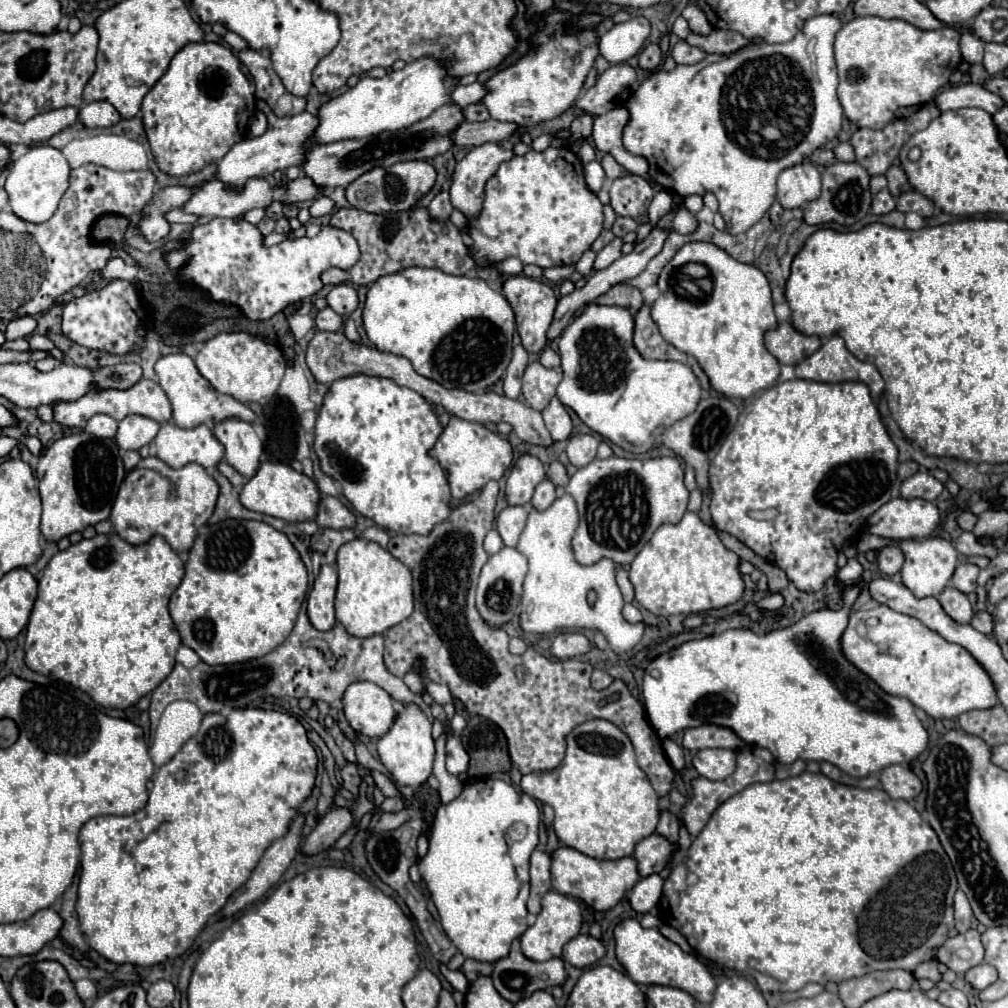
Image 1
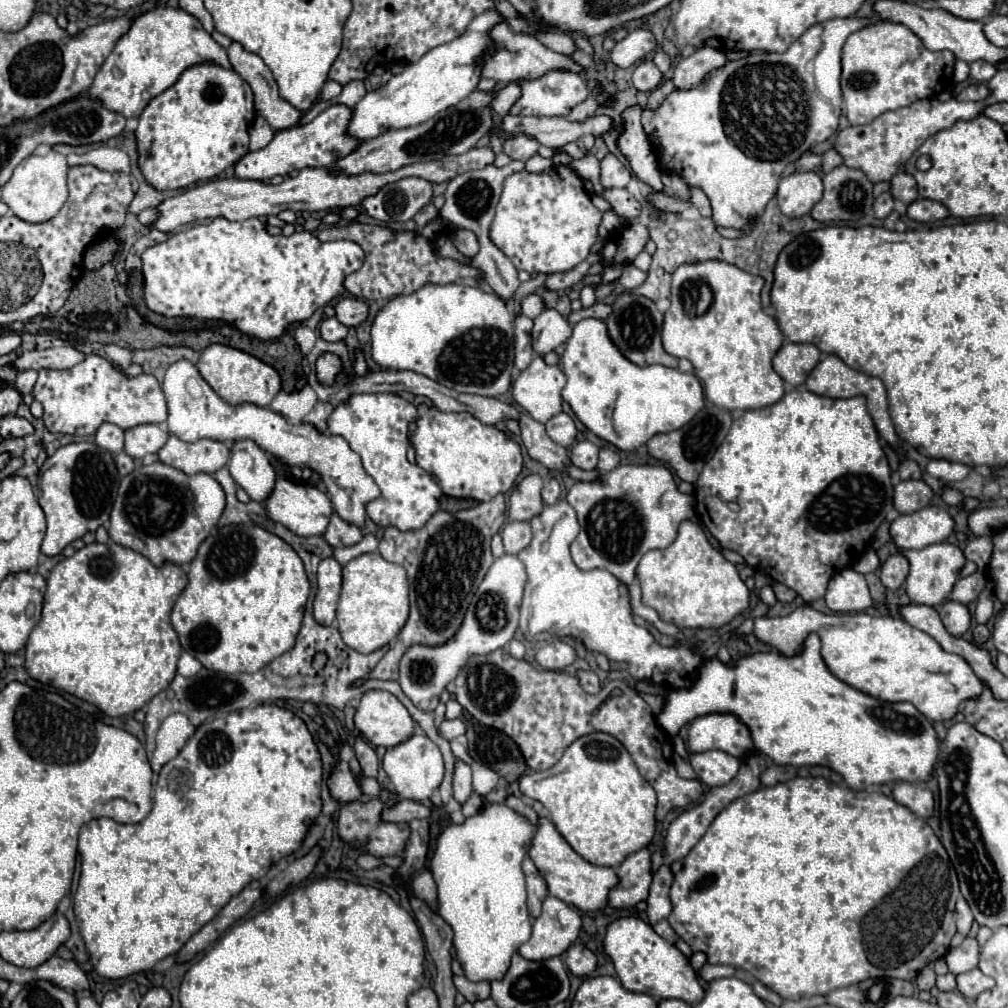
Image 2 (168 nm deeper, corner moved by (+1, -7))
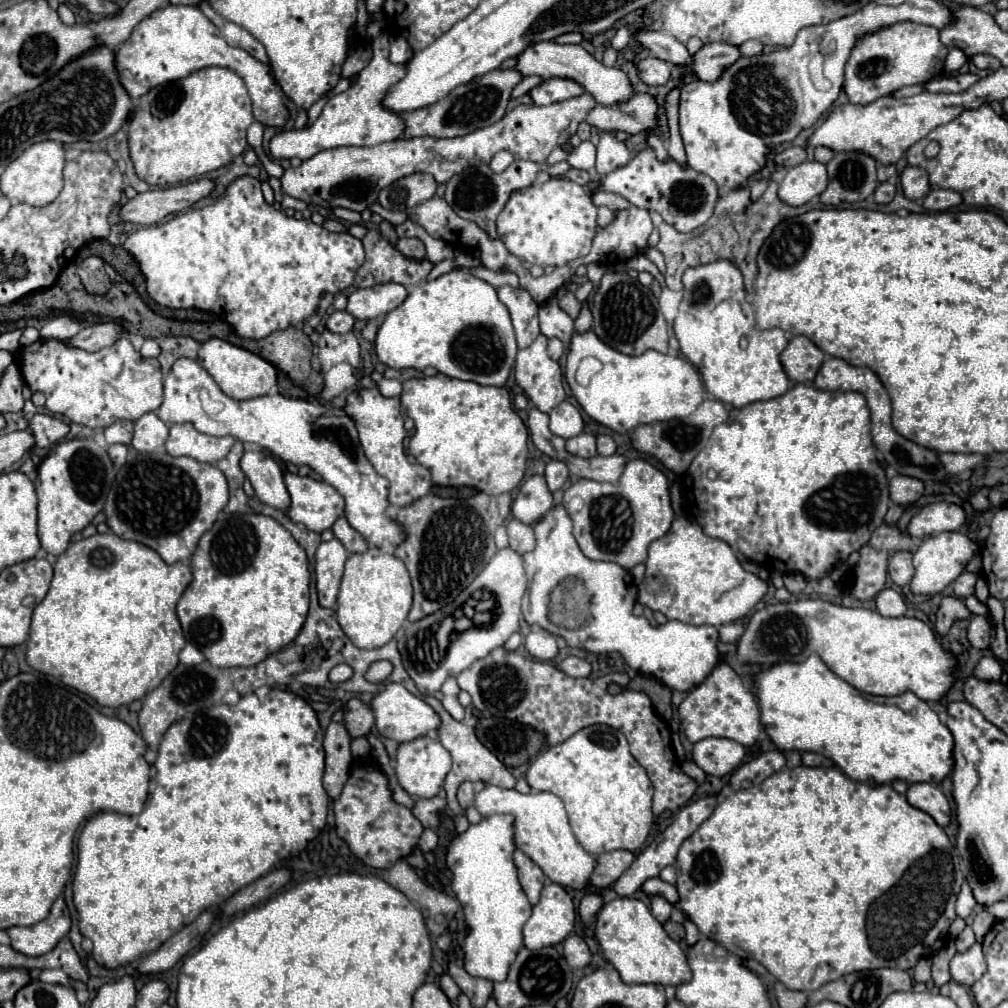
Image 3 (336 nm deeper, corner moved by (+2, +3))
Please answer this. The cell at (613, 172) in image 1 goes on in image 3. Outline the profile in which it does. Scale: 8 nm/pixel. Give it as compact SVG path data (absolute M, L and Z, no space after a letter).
M612 133L602 135L598 143L598 157L596 157L596 173L600 177L606 177L612 171L628 165L630 159L632 155L622 141L618 141Z

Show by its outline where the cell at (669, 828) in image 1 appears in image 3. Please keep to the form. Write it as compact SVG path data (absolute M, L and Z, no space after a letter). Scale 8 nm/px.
M652 895L652 897L650 897L650 911L652 911L652 915L654 915L660 923L664 923L664 921L670 917L672 909L674 909L674 905L668 903L662 895Z

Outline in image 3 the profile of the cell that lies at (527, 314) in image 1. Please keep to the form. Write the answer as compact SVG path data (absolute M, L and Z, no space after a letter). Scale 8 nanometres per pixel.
M548 299L540 305L538 317L540 317L540 333L546 335L548 339L558 337L568 347L568 341L574 333L574 321L568 313L564 313L558 307L558 303L554 299Z

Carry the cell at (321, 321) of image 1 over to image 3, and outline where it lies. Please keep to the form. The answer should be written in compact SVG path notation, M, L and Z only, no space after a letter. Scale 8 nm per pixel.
M334 311L328 321L326 321L326 329L330 329L332 333L348 333L354 327L354 317L346 311Z

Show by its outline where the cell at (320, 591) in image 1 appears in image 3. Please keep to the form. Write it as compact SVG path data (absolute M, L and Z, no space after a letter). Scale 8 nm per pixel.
M332 539L328 543L320 543L316 551L316 587L318 587L318 601L322 607L334 607L338 597L340 579L344 573L346 549L340 541Z

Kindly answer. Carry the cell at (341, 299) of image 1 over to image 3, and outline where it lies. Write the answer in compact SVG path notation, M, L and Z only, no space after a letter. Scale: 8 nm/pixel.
M396 283L374 285L368 289L356 289L348 295L346 311L354 319L368 321L368 319L374 319L378 315L384 315L384 313L396 309L396 305L400 305L400 301L404 301L406 295L408 295L408 291Z

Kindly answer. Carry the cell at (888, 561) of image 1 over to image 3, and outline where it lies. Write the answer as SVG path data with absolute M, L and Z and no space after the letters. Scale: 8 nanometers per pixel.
M896 551L894 557L888 563L888 575L890 579L902 587L906 583L910 583L912 575L914 575L914 565L912 565L912 553L908 551Z

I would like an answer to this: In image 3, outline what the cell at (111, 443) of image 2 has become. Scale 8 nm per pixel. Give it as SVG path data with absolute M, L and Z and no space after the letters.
M122 419L122 421L112 423L110 427L104 429L104 439L106 439L108 445L112 445L112 443L128 445L130 439L132 439L132 421Z

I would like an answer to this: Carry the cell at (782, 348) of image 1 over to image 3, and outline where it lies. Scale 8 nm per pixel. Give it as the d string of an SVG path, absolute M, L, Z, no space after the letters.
M804 335L792 337L788 347L780 353L782 367L794 383L812 383L824 357L826 355Z

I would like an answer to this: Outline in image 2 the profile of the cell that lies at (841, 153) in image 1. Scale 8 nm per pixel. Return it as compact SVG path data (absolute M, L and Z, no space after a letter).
M829 149L829 151L823 155L823 163L821 163L821 169L823 169L823 173L829 173L829 171L833 171L835 167L839 167L841 163L843 163L841 155L839 155L835 149Z

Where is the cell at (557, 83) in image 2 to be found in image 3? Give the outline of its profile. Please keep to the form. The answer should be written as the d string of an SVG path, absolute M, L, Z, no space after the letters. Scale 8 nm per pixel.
M552 77L552 79L546 79L540 85L536 85L530 91L530 97L532 97L534 105L552 105L558 101L566 101L570 97L578 97L580 93L584 93L584 87L580 83L576 83L574 79Z

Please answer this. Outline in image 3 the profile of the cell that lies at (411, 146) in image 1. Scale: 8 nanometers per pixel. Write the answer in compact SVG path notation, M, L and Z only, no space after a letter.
M498 69L498 71L486 73L482 77L476 77L474 81L456 87L442 101L438 101L430 107L418 109L418 111L404 113L402 139L414 139L414 137L452 139L452 137L464 137L464 135L470 135L478 129L494 125L506 113L506 107L508 107L508 101L510 101L510 91L520 81L522 81L522 75L514 69L508 69L508 71Z

